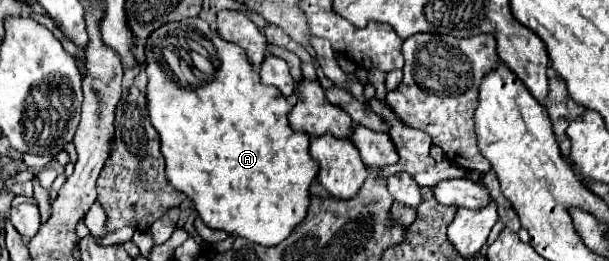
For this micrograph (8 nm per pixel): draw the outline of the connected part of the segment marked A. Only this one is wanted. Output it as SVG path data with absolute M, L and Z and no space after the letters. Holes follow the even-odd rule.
M188 17L188 19L182 19L182 21L166 23L166 25L158 27L156 31L152 31L152 35L146 39L144 55L146 55L146 73L148 73L148 89L146 89L148 115L150 115L150 121L152 121L154 129L160 135L160 151L166 159L166 177L174 185L174 189L186 193L194 201L194 207L196 207L200 219L210 229L220 229L220 231L226 231L230 235L246 237L248 241L254 241L258 245L276 245L276 243L284 241L290 235L290 229L294 229L304 219L304 213L310 205L308 187L316 179L316 161L312 161L312 157L308 153L311 137L306 133L294 132L290 129L288 113L292 111L292 105L286 101L286 97L278 89L262 85L258 73L252 67L252 63L248 63L248 55L244 53L244 49L240 49L240 45L224 41L200 17ZM190 51L202 55L204 59L208 59L210 67L194 67Z

